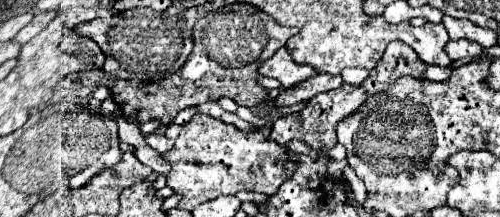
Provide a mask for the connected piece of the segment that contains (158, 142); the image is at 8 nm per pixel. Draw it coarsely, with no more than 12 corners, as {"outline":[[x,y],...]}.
{"outline":[[158,133],[148,135],[148,143],[154,151],[166,153],[172,149],[172,141]]}

